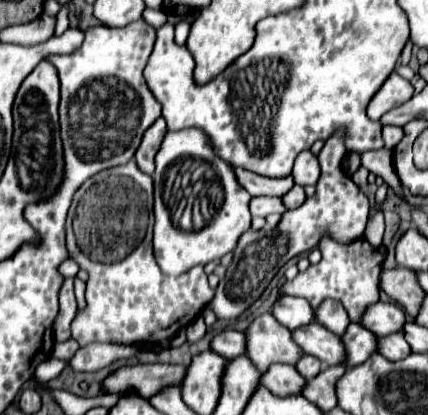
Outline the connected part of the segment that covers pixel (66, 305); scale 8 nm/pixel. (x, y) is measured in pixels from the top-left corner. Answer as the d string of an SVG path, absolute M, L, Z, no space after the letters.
M66 278L62 288L60 288L60 310L58 310L58 316L54 320L54 340L56 342L70 340L70 324L72 324L74 314L78 310L72 282L74 282L72 278Z

